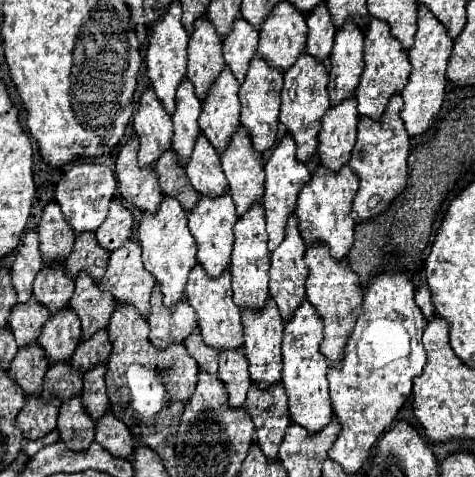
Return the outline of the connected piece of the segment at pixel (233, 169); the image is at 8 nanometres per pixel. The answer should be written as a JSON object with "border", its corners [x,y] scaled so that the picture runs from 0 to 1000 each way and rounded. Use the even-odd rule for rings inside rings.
{"border":[[[512,264],[469,319],[465,348],[482,382],[482,407],[499,432],[499,453],[512,453],[537,423],[549,423],[558,382],[554,327],[528,310],[528,289]]]}

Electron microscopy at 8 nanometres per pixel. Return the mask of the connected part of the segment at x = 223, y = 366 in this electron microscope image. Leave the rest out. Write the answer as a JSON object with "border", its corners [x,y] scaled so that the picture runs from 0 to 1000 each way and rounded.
{"border":[[[512,730],[469,734],[461,742],[461,797],[474,805],[478,826],[482,826],[478,847],[486,855],[512,855],[520,818],[528,809],[524,759],[512,742]]]}

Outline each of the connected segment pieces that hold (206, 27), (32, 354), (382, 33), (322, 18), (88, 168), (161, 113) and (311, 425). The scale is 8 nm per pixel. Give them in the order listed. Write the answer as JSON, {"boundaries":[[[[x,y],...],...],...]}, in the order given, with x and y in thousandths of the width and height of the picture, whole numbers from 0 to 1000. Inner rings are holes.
{"boundaries":[[[[436,38],[411,46],[406,71],[398,80],[398,134],[394,168],[411,180],[415,205],[436,205],[453,164],[474,143],[465,80],[457,75],[448,50]]],[[[78,721],[44,730],[19,771],[23,797],[36,809],[44,809],[48,830],[82,830],[95,780],[99,780],[99,751],[91,742],[91,730]]],[[[781,38],[777,63],[768,71],[768,147],[760,155],[760,176],[752,184],[752,235],[756,243],[798,252],[806,243],[806,231],[815,226],[815,214],[823,210],[823,197],[844,197],[844,189],[857,180],[865,151],[865,134],[848,101],[840,96],[840,84],[832,84],[819,67],[819,55],[806,50],[806,42]]],[[[672,8],[651,34],[646,34],[651,75],[646,75],[646,113],[680,130],[697,113],[697,96],[705,84],[705,55],[697,55],[693,21],[680,8]]],[[[175,335],[154,344],[154,352],[133,365],[133,377],[124,382],[116,403],[116,419],[133,440],[133,457],[141,457],[158,491],[204,486],[217,461],[225,457],[229,423],[242,415],[242,398],[246,398],[246,377],[225,348]]],[[[318,184],[297,201],[280,268],[293,289],[293,348],[318,352],[335,335],[335,323],[360,306],[364,281],[360,243]]],[[[642,629],[613,675],[600,679],[596,696],[596,813],[608,834],[613,881],[638,893],[646,906],[667,910],[697,885],[701,860],[693,843],[693,801],[688,801],[688,751],[672,738],[672,717],[680,709],[680,671],[667,662],[663,646]]]]}

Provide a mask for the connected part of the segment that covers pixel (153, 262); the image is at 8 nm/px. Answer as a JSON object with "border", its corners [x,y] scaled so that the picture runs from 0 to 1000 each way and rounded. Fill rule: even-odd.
{"border":[[[343,411],[331,449],[301,449],[301,461],[293,470],[293,503],[301,520],[301,553],[309,570],[326,583],[326,591],[339,600],[343,637],[364,650],[368,637],[389,625],[389,595],[398,570],[406,566],[406,558],[415,558],[415,512],[406,491],[398,486],[394,449],[381,428],[360,411]]]}

